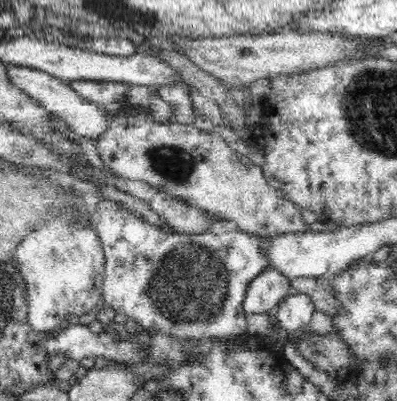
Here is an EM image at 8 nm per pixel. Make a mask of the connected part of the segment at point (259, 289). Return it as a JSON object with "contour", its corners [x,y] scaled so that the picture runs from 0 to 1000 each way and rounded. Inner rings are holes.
{"contour":[[[673,668],[662,681],[622,708],[612,741],[612,773],[622,781],[652,783],[683,776],[703,761],[708,746],[728,741],[733,696],[695,673]]]}

